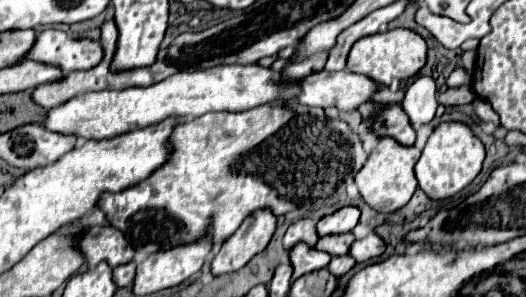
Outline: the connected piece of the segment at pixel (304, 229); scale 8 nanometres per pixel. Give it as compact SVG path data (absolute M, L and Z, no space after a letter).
M299 219L287 229L287 233L283 237L283 247L285 247L285 251L291 251L297 243L307 243L309 247L315 247L317 241L319 241L319 237L315 231L315 221Z

